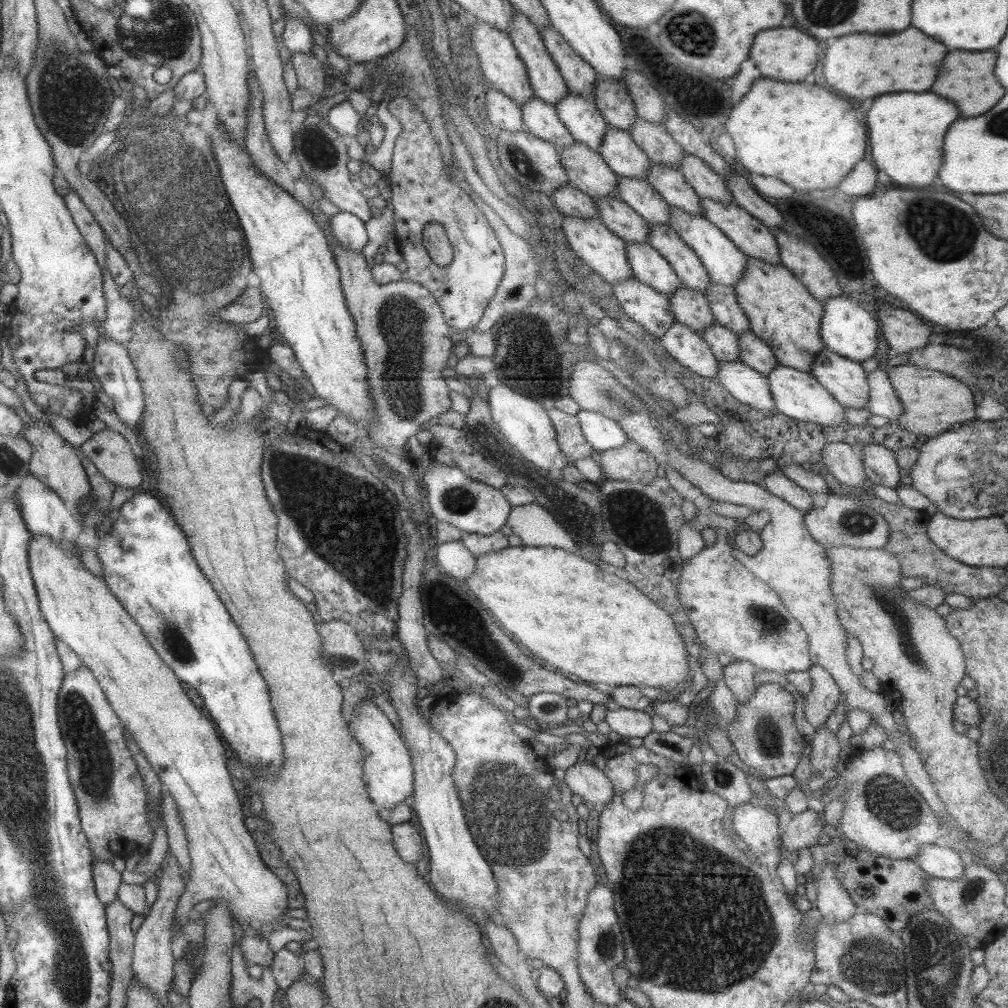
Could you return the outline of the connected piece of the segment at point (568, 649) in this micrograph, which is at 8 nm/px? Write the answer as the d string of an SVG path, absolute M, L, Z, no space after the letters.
M508 546L503 550L497 550L497 552L487 552L487 554L481 554L481 556L475 557L475 570L465 577L463 582L467 585L467 589L477 598L478 602L481 602L485 610L489 611L493 618L499 622L499 626L503 630L509 632L509 636L513 636L519 645L530 656L533 656L543 665L561 672L563 676L569 674L575 675L581 680L585 680L591 684L595 682L603 682L605 684L621 686L621 685L633 685L639 688L645 686L661 687L667 690L672 690L681 681L689 677L687 652L684 649L683 639L677 634L675 630L675 624L671 622L671 617L657 604L653 604L647 596L643 596L639 590L635 590L635 586L631 586L629 582L625 582L623 578L617 578L615 572L611 574L605 574L609 570L600 568L597 565L593 565L591 562L584 560L579 554L567 552L561 548L541 547L539 546Z

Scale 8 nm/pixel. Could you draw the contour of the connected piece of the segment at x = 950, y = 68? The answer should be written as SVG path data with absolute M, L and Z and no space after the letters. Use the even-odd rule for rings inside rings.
M953 50L945 56L939 76L933 82L933 92L937 92L939 96L945 96L951 102L957 102L957 110L961 112L961 116L979 116L983 112L987 112L989 108L993 108L993 104L997 104L997 100L1005 94L1001 84L997 82L997 78L993 76L993 66L995 66L995 58L997 54L993 50L985 50L985 52L963 52L963 50ZM961 88L967 92L965 98L971 100L989 100L989 102L961 102L965 100L961 94Z

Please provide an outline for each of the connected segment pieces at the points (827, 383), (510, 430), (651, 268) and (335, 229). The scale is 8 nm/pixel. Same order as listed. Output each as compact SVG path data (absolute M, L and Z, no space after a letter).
M823 347L813 357L809 373L841 406L866 408L869 387L860 363Z
M498 384L489 388L487 404L490 408L492 421L497 425L500 433L525 460L548 471L557 469L560 472L566 464L569 464L559 450L556 432L547 416L546 408L536 400L525 398L504 384Z
M625 243L625 258L632 276L661 294L670 295L680 280L669 263L649 243Z
M338 211L335 215L328 218L328 228L330 235L335 238L335 242L341 247L353 252L360 252L365 242L364 222L359 220L354 214Z

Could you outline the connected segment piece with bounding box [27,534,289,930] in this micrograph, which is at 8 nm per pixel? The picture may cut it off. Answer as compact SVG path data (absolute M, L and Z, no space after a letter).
M32 534L31 540L29 540L29 546L27 546L27 557L29 557L29 571L32 576L33 585L35 585L35 591L37 594L39 610L43 615L44 621L51 629L56 639L64 642L75 655L79 657L81 663L87 670L93 673L93 676L97 679L109 706L115 711L115 714L122 720L125 726L125 730L131 734L132 739L137 743L140 751L145 755L145 758L149 761L151 768L155 771L155 774L161 781L161 792L172 796L172 800L176 805L178 816L183 819L184 835L187 840L188 856L190 858L191 869L188 872L189 881L187 881L184 891L180 894L177 901L176 909L174 910L174 917L172 922L176 926L181 926L186 923L186 919L192 916L192 906L197 904L201 900L209 900L214 898L222 898L228 902L230 911L233 918L242 924L251 923L255 926L262 925L263 923L273 923L277 928L286 926L287 921L282 920L282 912L289 907L288 891L283 886L283 883L268 869L268 866L260 859L255 841L249 831L246 830L244 823L243 810L241 810L241 804L239 804L239 796L235 793L233 786L231 785L231 776L229 770L225 767L225 750L221 740L217 737L217 732L213 728L213 722L207 720L200 710L192 703L190 698L185 694L182 689L183 683L176 677L176 675L159 659L153 647L149 644L149 641L145 638L145 635L141 632L138 624L131 618L131 615L124 609L105 585L103 578L93 575L91 572L85 570L84 565L80 562L77 556L73 556L71 552L63 552L53 540L49 540L49 536L41 536L41 534Z

